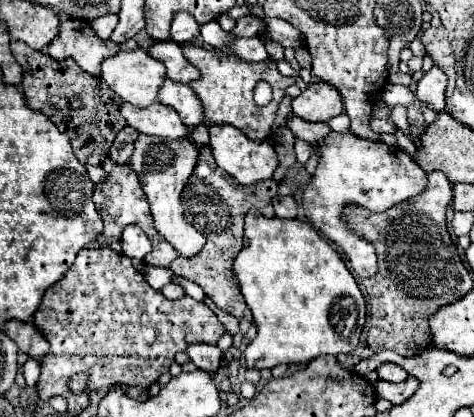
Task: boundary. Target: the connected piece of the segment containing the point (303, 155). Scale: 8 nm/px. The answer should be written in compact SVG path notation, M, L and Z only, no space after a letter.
M297 140L295 142L295 154L297 154L297 162L301 164L301 166L305 166L305 162L309 160L309 156L311 156L311 144L303 144L301 140Z

